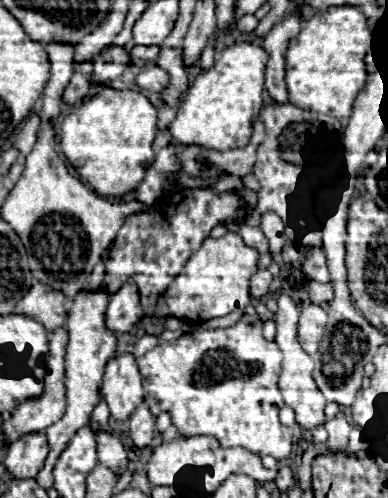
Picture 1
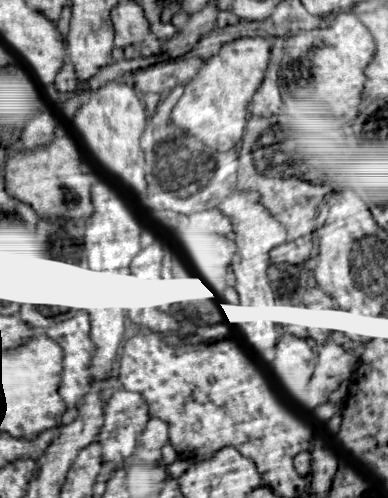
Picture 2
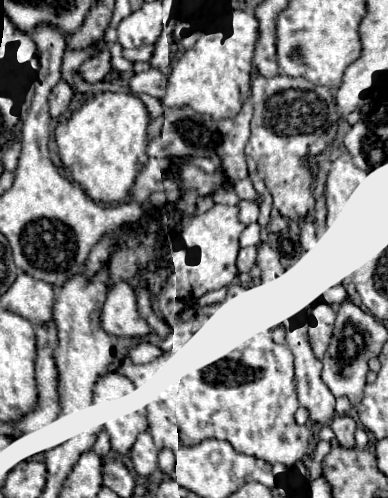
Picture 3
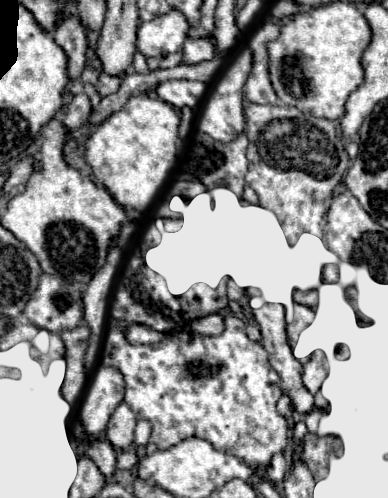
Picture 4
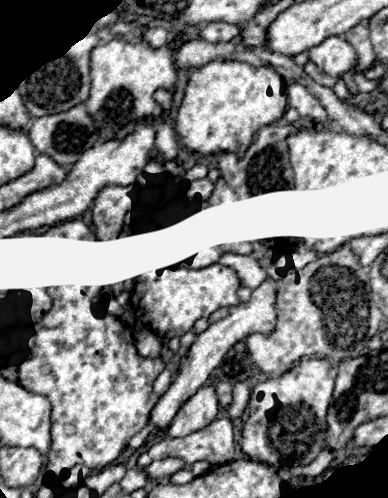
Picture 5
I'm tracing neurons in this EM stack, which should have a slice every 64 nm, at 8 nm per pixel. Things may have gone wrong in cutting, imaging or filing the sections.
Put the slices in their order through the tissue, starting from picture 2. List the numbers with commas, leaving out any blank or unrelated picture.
2, 5, 4, 3, 1

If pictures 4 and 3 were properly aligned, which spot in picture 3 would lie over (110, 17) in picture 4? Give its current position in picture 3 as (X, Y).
(87, 12)

